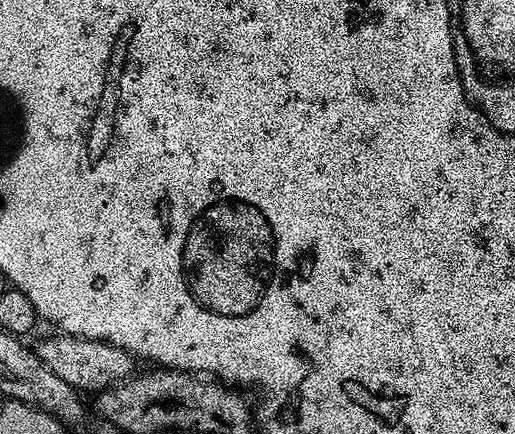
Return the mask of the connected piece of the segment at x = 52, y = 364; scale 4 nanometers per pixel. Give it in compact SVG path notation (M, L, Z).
M52 334L45 340L34 344L36 357L44 363L62 382L79 390L81 393L93 392L99 394L105 388L113 388L116 384L122 384L129 376L133 375L134 357L132 353L109 344L107 340L91 340L85 336L69 336L67 334Z

